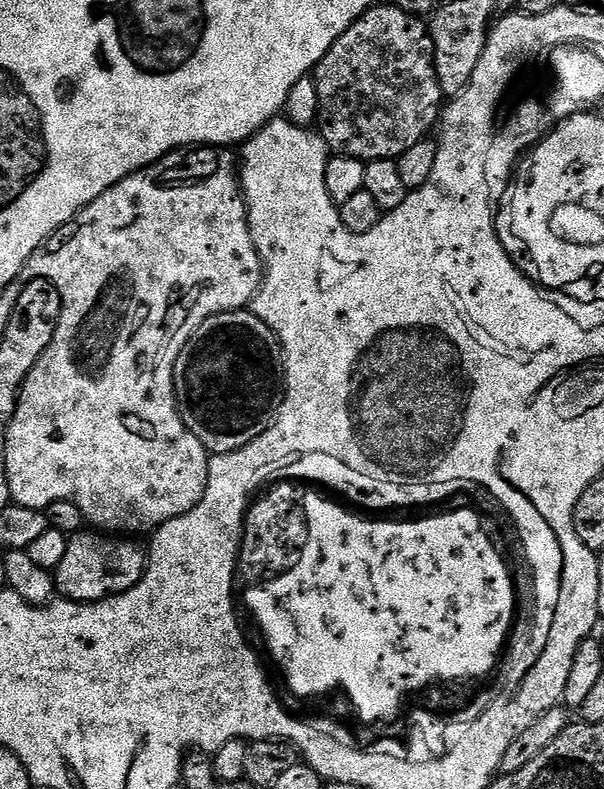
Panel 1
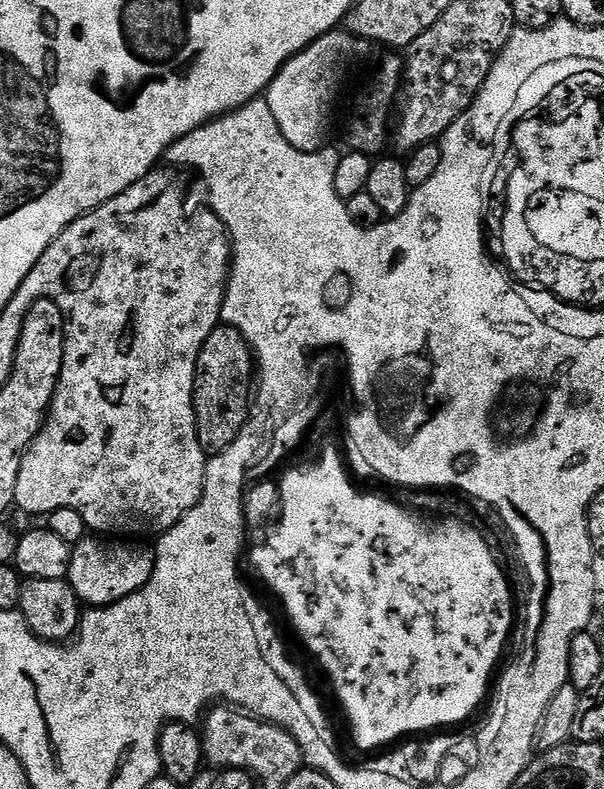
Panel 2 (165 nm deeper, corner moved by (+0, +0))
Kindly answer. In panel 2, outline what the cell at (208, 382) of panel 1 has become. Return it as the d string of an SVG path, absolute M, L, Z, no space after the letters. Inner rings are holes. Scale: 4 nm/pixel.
M221 323L206 338L196 359L192 406L196 409L196 429L205 453L226 450L243 430L254 403L254 357L246 338L236 328Z

